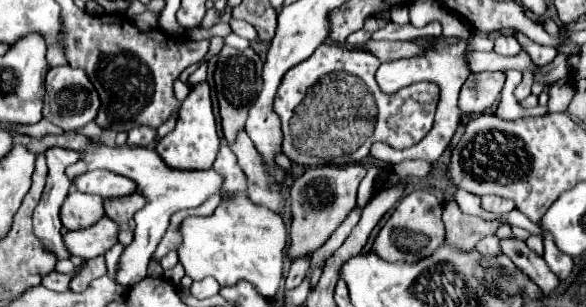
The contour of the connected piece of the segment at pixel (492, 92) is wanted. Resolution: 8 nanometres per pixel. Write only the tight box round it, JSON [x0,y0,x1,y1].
[458,71,504,117]

